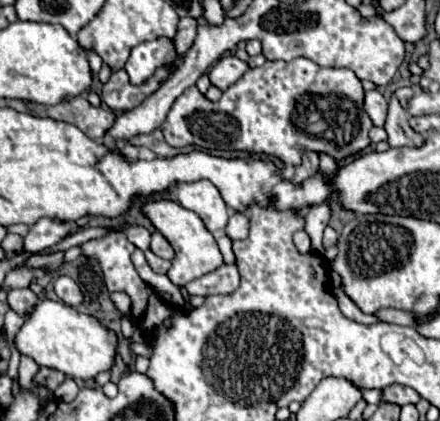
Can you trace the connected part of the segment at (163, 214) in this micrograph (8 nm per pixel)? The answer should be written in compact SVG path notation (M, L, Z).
M149 201L149 203L141 205L141 211L151 221L151 225L173 245L173 249L177 253L173 267L167 271L167 277L171 279L173 285L181 287L181 285L185 285L193 279L199 279L223 265L223 257L217 247L217 241L207 231L205 223L201 221L201 217L197 213L181 207L175 201Z

